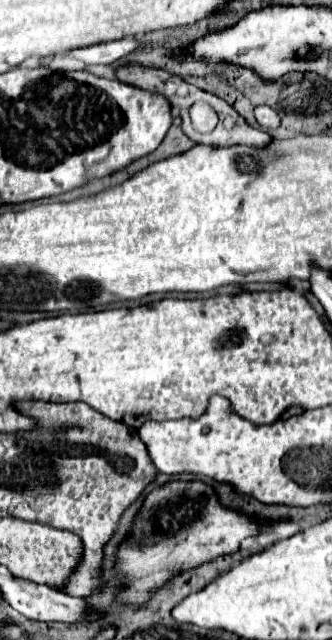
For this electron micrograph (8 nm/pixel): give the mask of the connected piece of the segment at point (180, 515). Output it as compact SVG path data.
M170 482L148 494L132 536L122 544L118 570L128 578L120 600L128 606L144 604L168 578L216 556L236 552L240 540L258 536L260 524L240 512L226 510L204 482Z

